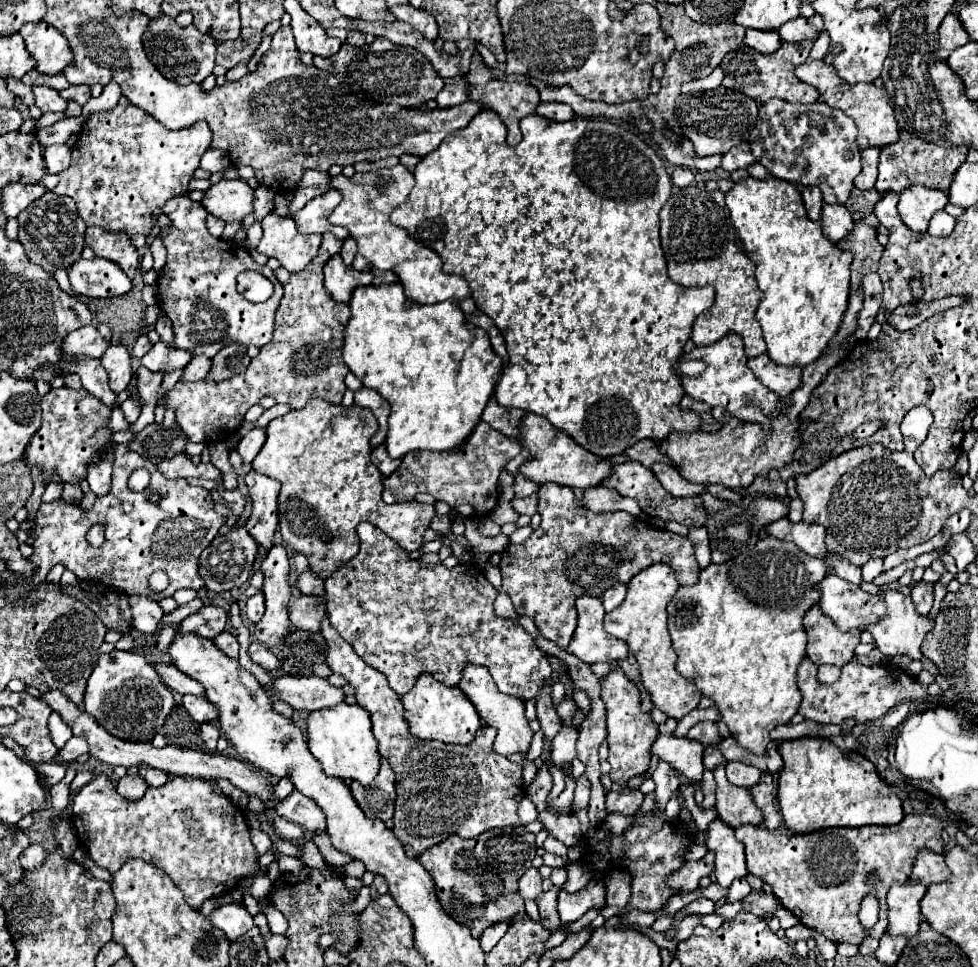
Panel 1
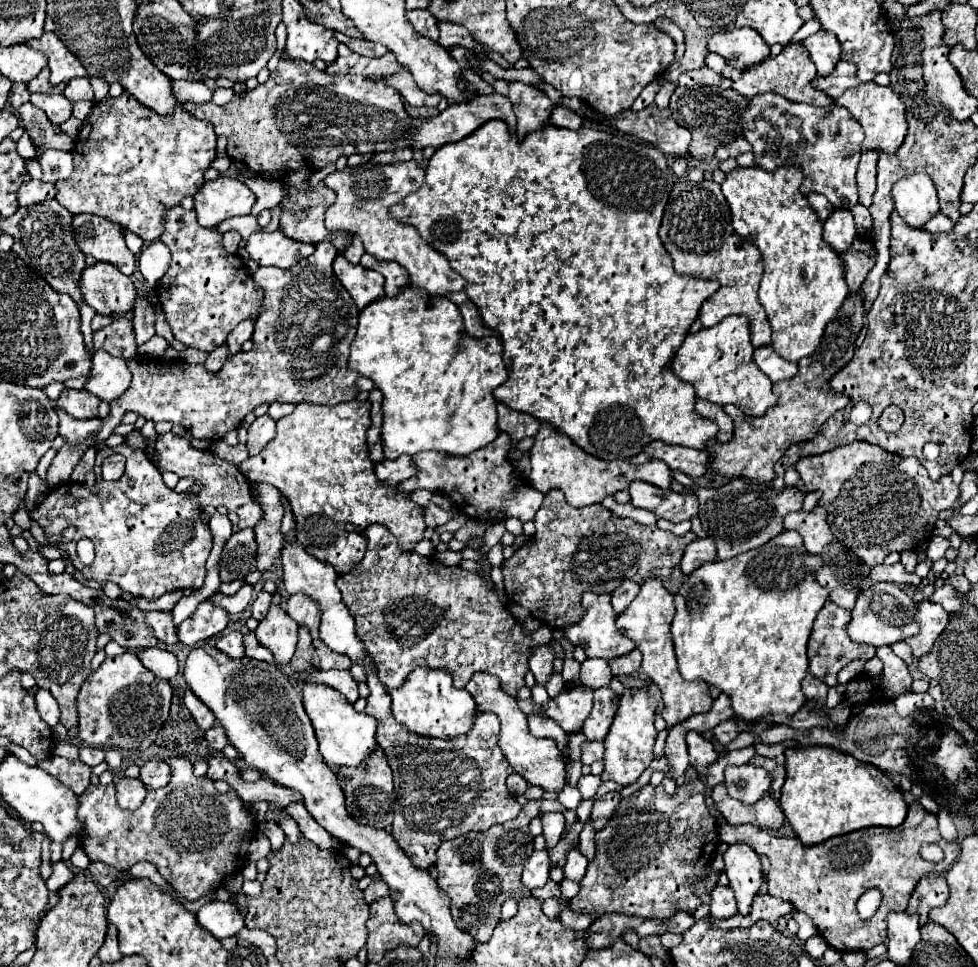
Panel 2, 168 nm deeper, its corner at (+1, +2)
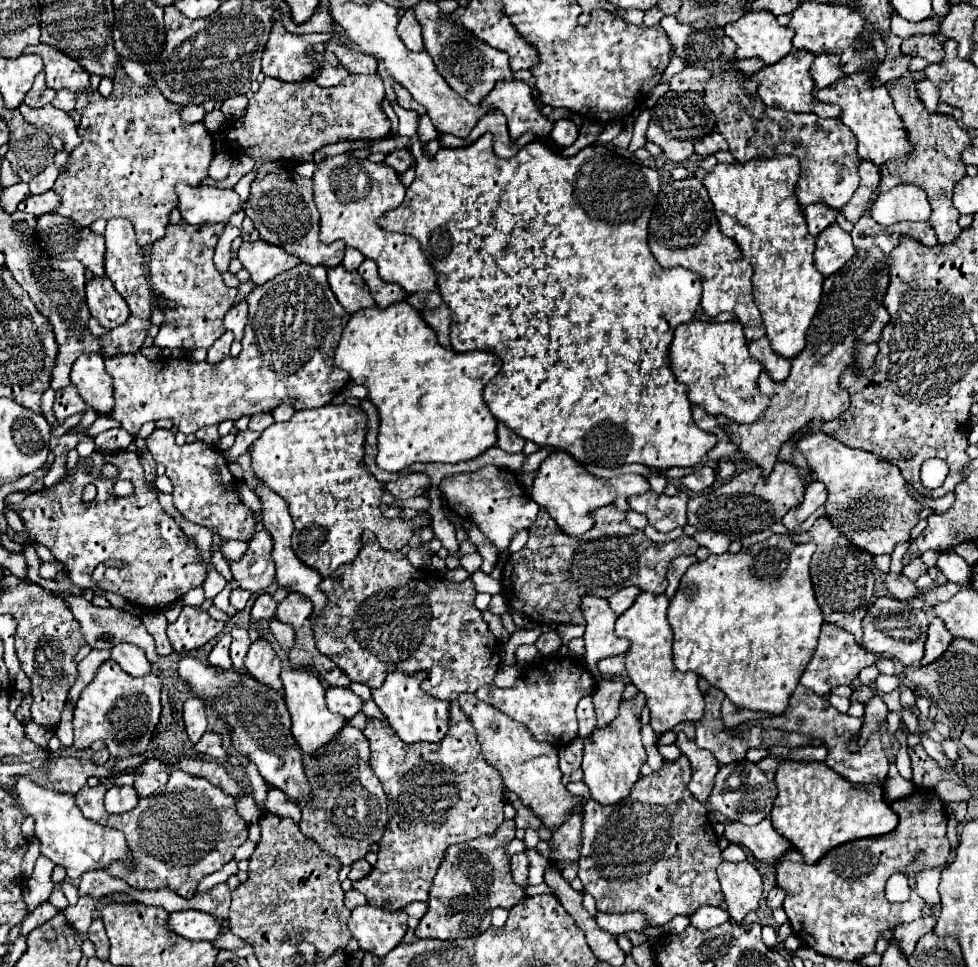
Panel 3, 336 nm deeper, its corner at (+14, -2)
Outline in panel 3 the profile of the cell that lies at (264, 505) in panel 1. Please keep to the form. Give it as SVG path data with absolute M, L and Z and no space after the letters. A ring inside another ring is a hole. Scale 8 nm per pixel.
M268 531L256 533L248 541L248 551L240 561L230 561L230 571L240 589L258 593L274 583L272 539Z

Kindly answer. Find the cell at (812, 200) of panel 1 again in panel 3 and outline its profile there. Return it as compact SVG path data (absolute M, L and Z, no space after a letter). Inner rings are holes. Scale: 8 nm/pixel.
M816 203L816 205L804 207L804 215L806 215L806 221L808 221L808 231L816 237L816 235L820 235L826 227L830 227L830 225L836 223L838 211L832 209L832 207L828 207L828 205Z

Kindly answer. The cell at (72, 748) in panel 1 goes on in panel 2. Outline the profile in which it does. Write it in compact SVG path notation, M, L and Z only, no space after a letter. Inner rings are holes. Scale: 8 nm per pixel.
M81 747L81 761L89 767L99 765L105 759L105 751L101 747Z

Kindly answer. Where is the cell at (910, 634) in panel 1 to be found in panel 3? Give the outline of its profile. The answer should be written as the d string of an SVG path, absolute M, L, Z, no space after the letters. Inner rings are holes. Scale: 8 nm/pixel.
M936 617L932 623L930 623L930 631L928 631L928 639L926 639L926 653L924 653L924 659L922 659L922 665L928 665L928 663L934 663L936 659L940 659L944 655L944 651L950 647L952 643L952 635L950 631L944 627L944 623Z

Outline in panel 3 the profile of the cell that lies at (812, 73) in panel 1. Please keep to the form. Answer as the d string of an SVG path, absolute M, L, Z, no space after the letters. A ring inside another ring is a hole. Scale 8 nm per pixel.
M862 71L858 75L848 75L846 79L840 79L838 83L834 83L834 87L818 89L814 97L818 97L824 103L836 103L842 107L840 119L856 135L860 159L872 161L874 165L880 167L912 151L912 145L908 141L908 131L904 127L904 121L900 119L900 113L896 113L892 105L892 97L886 85L874 85L872 81L874 81L874 71L868 73Z

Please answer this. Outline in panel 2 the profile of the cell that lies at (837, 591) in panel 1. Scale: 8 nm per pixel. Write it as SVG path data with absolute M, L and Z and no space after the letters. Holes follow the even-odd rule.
M875 583L873 587L859 591L855 609L851 611L851 621L849 621L849 637L857 643L867 643L867 645L893 645L901 639L913 637L917 633L917 623L913 619L915 613L915 601L909 597L899 585L895 583Z

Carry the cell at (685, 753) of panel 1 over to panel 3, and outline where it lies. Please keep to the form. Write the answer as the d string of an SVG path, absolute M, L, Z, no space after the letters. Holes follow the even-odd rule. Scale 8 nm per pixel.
M682 731L678 733L678 749L688 755L690 763L692 763L692 779L688 783L688 789L690 793L694 795L696 801L700 803L706 803L708 801L708 795L714 787L714 777L720 769L720 763L716 761L716 757L708 751L708 749L702 749L698 747L694 741L690 741Z

